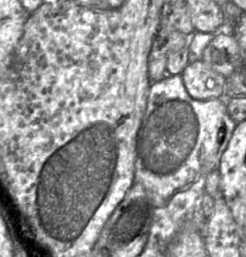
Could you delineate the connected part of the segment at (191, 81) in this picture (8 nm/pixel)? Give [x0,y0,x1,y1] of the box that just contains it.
[182,62,226,100]

